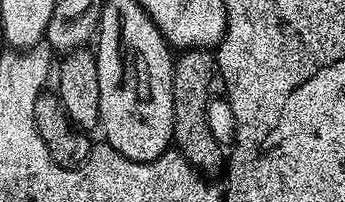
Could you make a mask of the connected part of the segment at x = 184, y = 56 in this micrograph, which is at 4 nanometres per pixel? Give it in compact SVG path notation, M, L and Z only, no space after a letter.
M208 48L182 51L173 62L173 144L176 151L195 169L209 174L226 163L226 149L221 149L209 125L209 87L215 84L216 55Z

